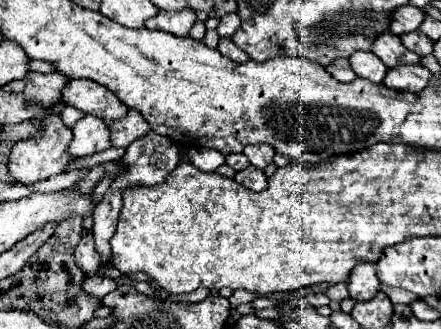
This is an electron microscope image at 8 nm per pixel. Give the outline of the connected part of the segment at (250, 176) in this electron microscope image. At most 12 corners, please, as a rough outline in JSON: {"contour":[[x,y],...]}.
{"contour":[[253,166],[237,172],[237,184],[261,192],[267,176]]}

